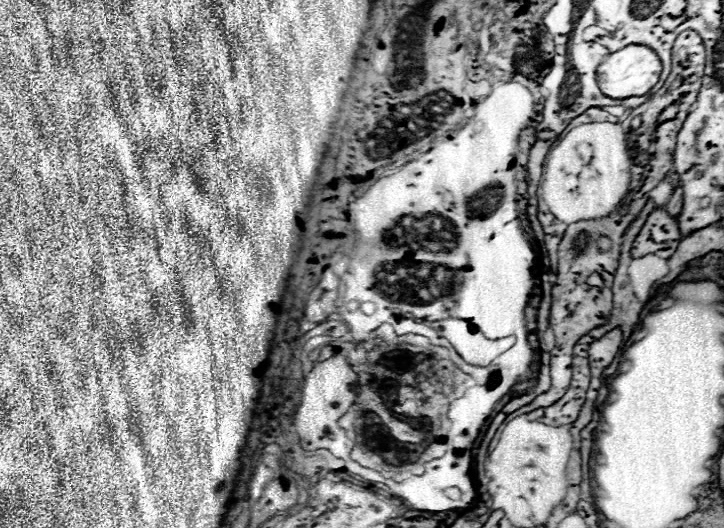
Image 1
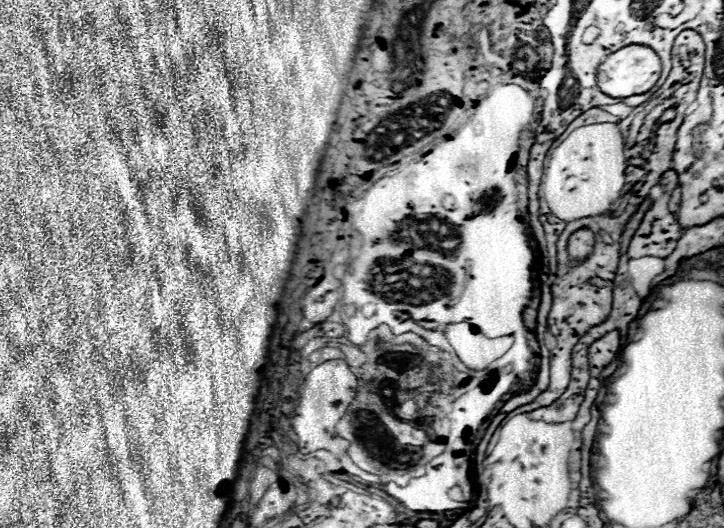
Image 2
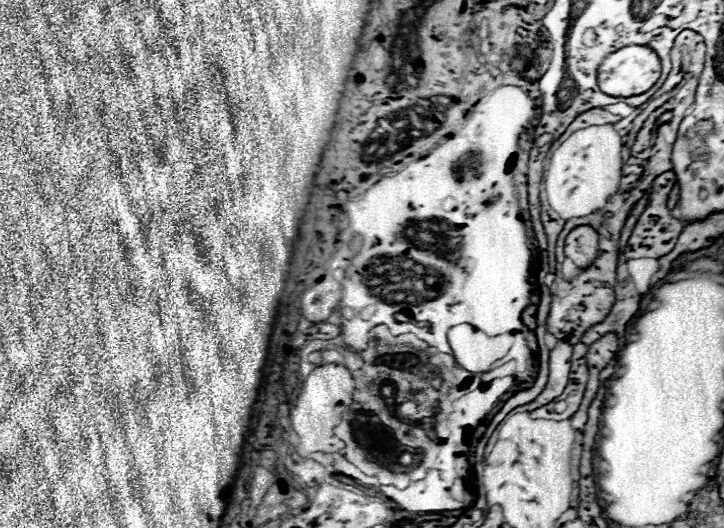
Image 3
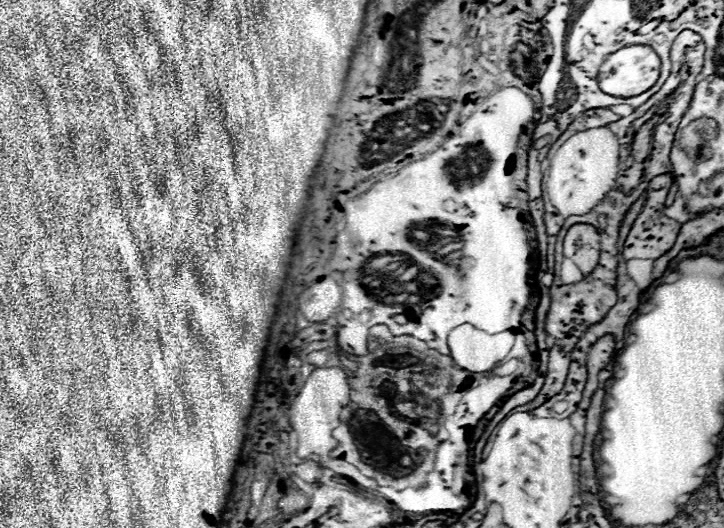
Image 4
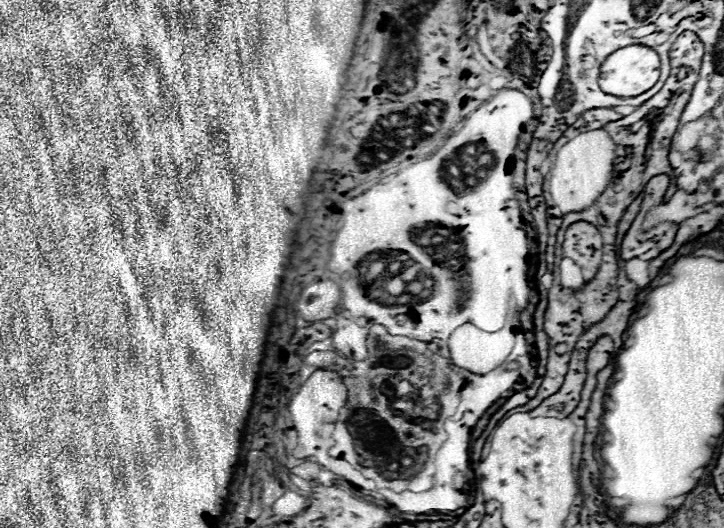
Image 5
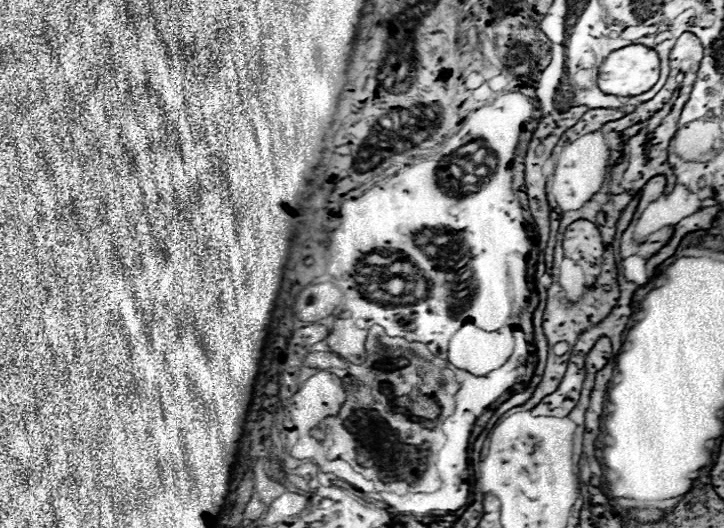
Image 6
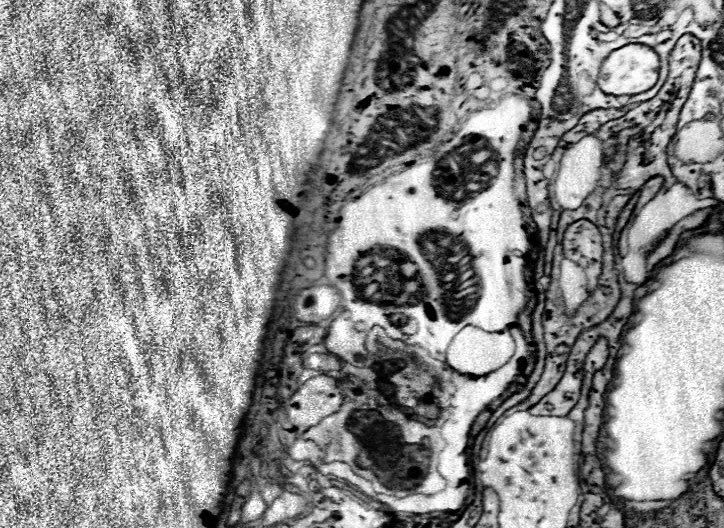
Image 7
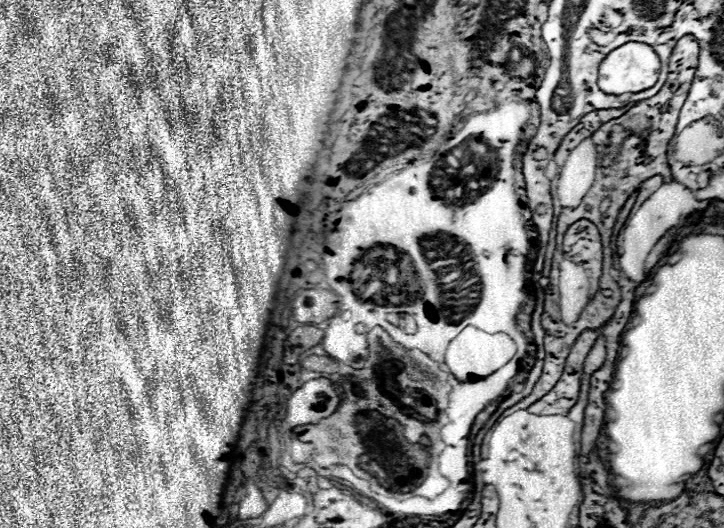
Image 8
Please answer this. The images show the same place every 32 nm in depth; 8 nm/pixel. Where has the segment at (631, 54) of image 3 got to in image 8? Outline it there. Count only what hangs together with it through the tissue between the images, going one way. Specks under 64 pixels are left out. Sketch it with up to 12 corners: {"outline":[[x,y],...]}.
{"outline":[[626,42],[598,68],[606,94],[642,92],[658,80],[652,46]]}

